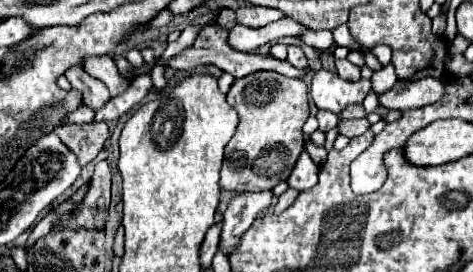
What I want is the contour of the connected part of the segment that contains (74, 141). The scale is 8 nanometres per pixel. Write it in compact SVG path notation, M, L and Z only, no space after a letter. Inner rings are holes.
M91 121L81 125L59 125L55 133L65 141L67 147L73 149L73 153L79 157L79 163L85 167L103 149L103 141L109 137L109 125L103 121Z

